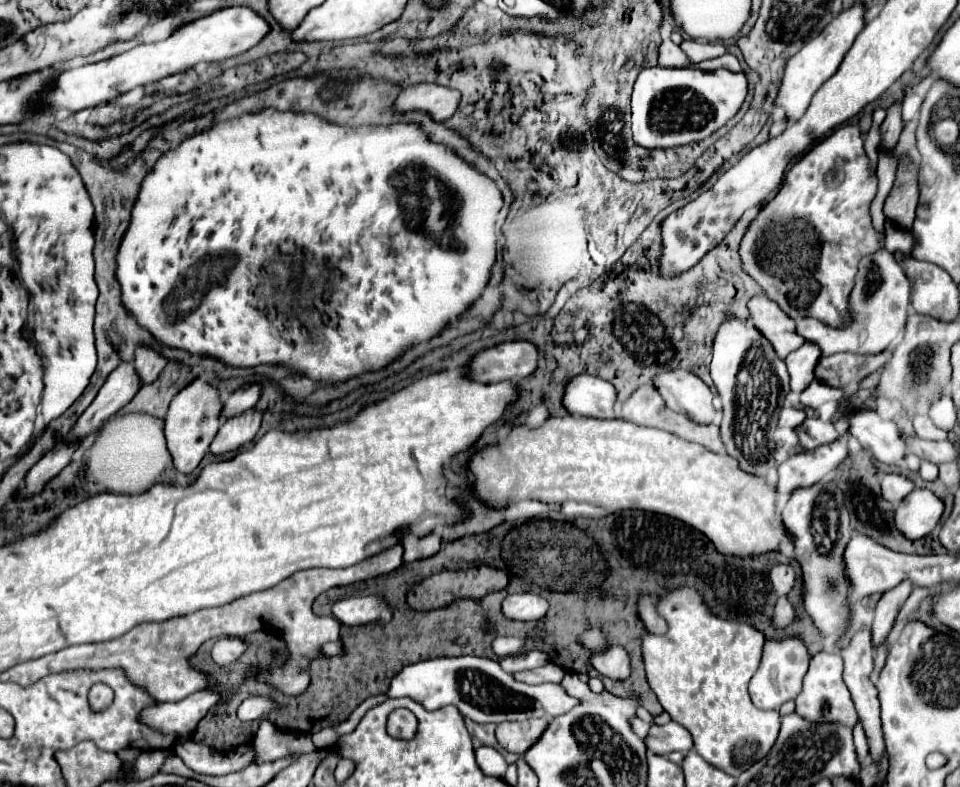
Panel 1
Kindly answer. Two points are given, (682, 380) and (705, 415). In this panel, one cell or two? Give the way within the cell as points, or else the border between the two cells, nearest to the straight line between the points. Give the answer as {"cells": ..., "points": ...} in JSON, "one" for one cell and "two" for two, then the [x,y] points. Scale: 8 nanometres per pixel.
{"cells":"one","points":[[690,399]]}

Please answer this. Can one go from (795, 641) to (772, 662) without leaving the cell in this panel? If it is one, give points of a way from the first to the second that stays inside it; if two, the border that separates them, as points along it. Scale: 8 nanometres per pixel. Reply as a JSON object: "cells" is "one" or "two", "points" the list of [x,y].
{"cells":"one","points":[[783,650]]}

